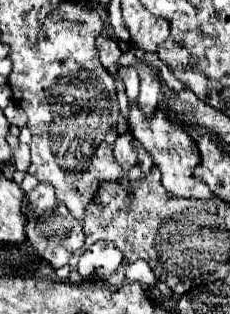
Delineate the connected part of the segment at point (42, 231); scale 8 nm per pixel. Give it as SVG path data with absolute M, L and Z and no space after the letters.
M40 183L34 191L28 193L28 197L24 197L22 213L26 215L24 233L26 233L28 245L44 261L48 261L52 267L58 269L58 267L68 265L68 259L72 257L72 253L78 251L84 245L82 223L76 221L72 215L64 213L62 209L58 211L58 201L56 201L56 195L54 195L54 187L50 187L48 183Z

